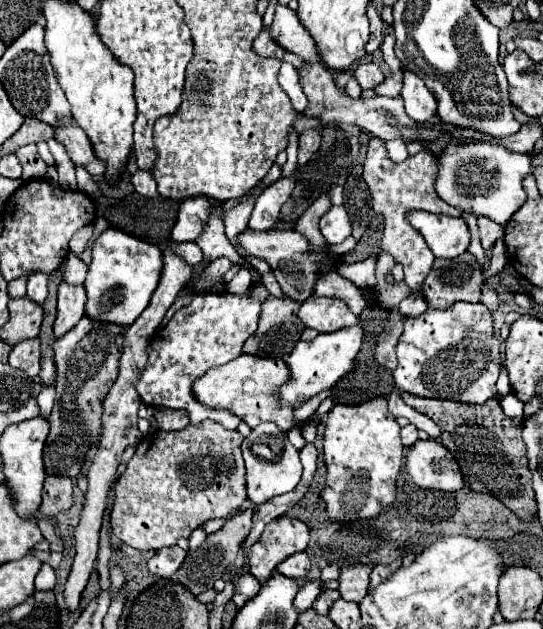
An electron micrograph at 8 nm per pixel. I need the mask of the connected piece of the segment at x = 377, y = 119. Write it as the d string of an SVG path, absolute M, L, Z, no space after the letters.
M311 63L311 65L301 65L297 67L299 71L299 81L301 81L301 87L309 99L309 107L305 109L307 117L317 117L319 121L327 123L327 125L359 125L367 131L371 131L375 137L383 139L383 141L389 141L389 139L395 139L395 129L387 123L387 113L393 113L397 117L397 121L405 127L415 127L417 123L405 113L405 107L403 107L403 99L401 97L373 97L373 99L353 99L349 97L345 91L341 91L335 83L335 77L325 71L323 63Z

